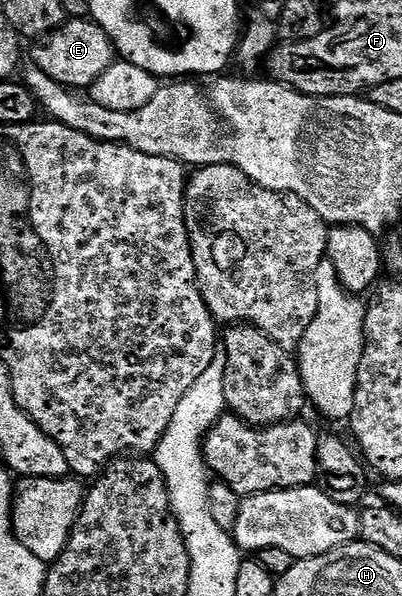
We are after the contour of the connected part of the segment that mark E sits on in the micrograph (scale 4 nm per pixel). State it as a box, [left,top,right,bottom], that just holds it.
[29,19,117,90]

